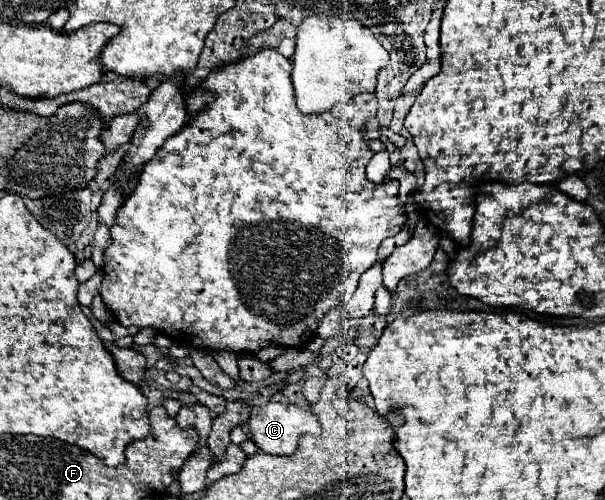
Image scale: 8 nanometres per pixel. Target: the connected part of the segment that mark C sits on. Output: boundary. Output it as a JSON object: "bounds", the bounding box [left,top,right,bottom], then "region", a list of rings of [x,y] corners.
{"bounds":[248,403,320,455],"region":[[[266,403],[266,405],[250,405],[250,421],[248,421],[252,441],[264,451],[272,455],[292,455],[298,447],[298,439],[302,435],[320,435],[318,417],[304,407],[292,403]]]}

